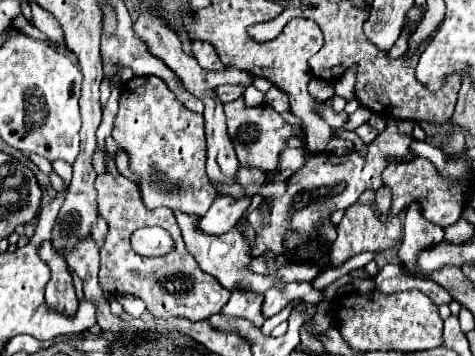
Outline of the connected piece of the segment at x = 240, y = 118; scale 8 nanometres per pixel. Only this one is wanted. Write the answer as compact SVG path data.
M243 96L225 104L225 116L227 116L229 138L233 142L233 148L237 152L241 166L243 168L257 168L265 174L279 168L279 154L289 148L287 140L295 138L297 134L303 132L301 126L287 124L283 120L283 116L279 112L275 112L273 106L269 106L269 104L261 104L261 106L255 106L255 108L245 106Z

